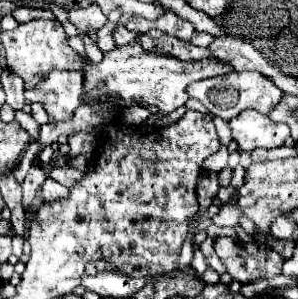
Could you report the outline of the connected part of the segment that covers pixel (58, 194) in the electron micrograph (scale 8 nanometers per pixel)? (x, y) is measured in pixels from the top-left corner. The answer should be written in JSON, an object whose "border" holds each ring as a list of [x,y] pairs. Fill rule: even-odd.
{"border":[[[49,177],[49,179],[43,183],[43,187],[41,187],[41,195],[43,195],[45,201],[57,201],[57,199],[63,199],[65,193],[69,193],[69,189],[63,187],[61,183],[53,181],[51,177]]]}

